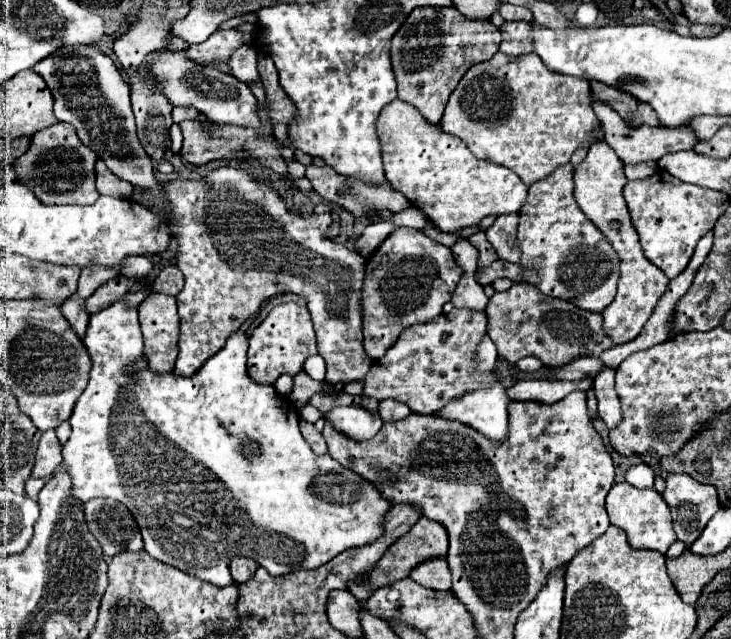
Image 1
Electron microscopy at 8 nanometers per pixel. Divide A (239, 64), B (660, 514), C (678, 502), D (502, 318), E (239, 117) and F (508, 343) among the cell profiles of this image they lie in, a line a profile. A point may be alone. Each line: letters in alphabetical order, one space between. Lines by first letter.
A
B
C
D F
E

